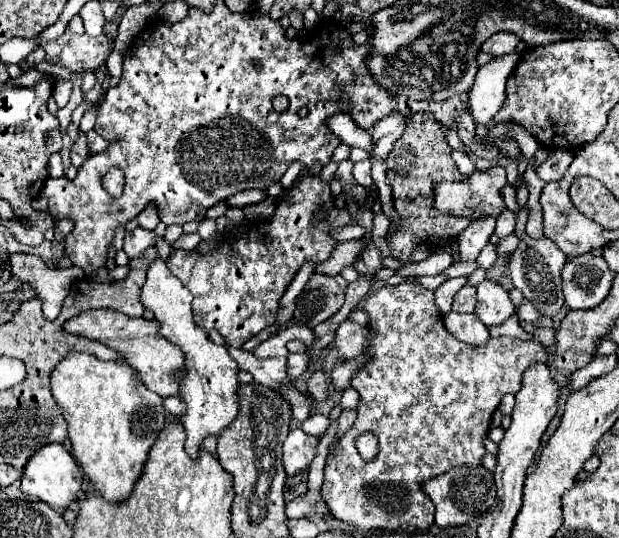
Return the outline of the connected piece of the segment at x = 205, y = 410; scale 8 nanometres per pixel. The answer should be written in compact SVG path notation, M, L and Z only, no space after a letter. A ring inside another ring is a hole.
M159 256L147 266L147 280L141 288L139 298L141 298L143 308L155 314L155 322L159 324L161 338L179 346L185 356L185 362L181 370L177 372L177 384L179 384L179 398L185 402L187 408L177 418L183 424L185 434L187 434L185 452L197 460L199 452L203 450L203 440L207 436L219 438L221 432L235 420L239 412L239 394L237 394L239 392L239 378L237 378L239 366L227 354L225 346L213 344L207 332L203 332L193 322L193 312L191 312L193 296L181 284L181 280L169 272L165 260L161 260Z

